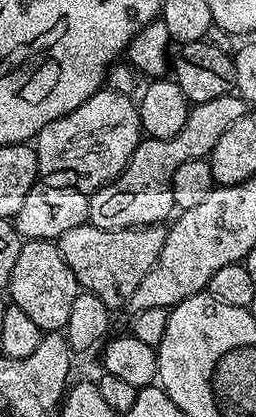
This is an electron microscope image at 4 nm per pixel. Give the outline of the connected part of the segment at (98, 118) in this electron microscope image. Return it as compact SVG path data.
M102 90L87 98L83 106L71 110L71 114L43 126L35 138L40 183L92 194L116 180L143 139L137 104L129 99L124 92Z

